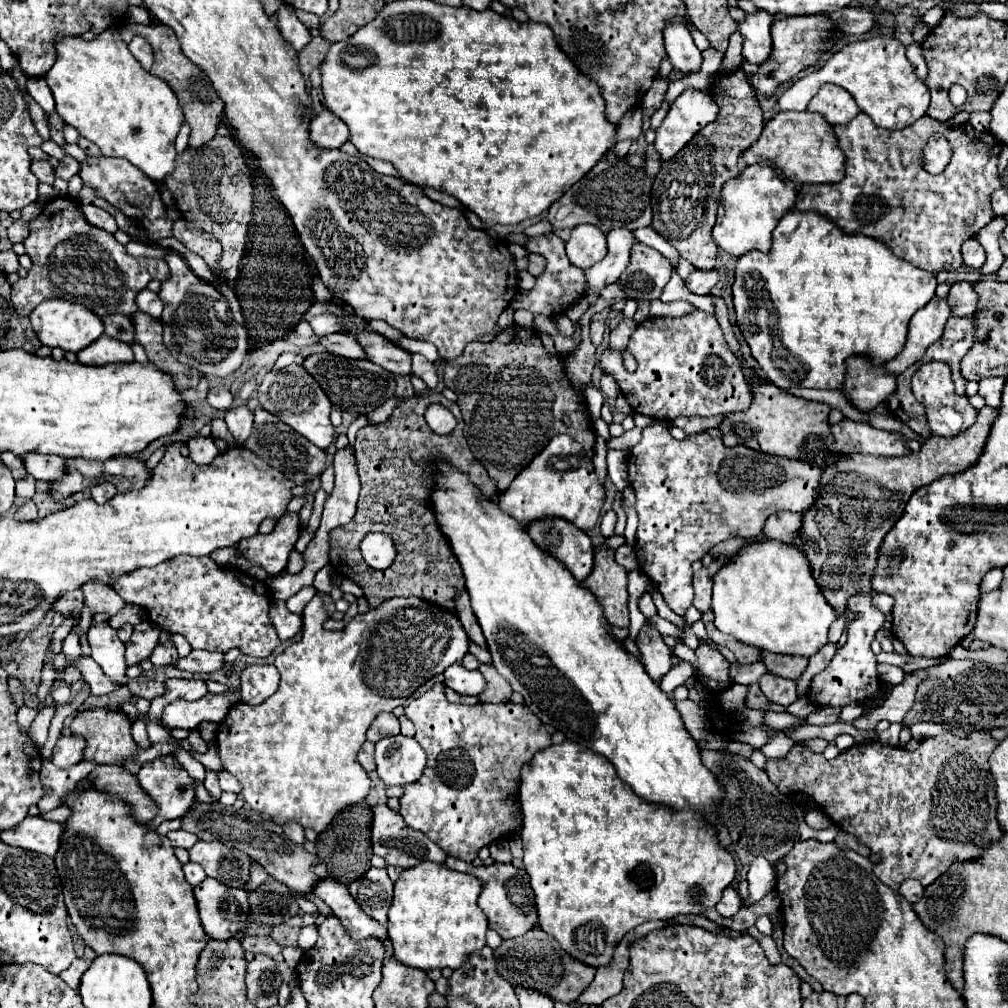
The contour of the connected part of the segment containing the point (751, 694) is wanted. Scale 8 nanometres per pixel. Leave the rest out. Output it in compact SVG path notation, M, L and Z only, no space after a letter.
M756 682L748 686L748 702L746 702L746 706L750 706L750 708L760 708L760 710L764 710L766 706L770 706L772 710L778 710L778 712L784 710L782 706L774 706L774 704L770 704L770 702L766 700L766 696L762 696L762 692L760 692L760 688L758 688Z

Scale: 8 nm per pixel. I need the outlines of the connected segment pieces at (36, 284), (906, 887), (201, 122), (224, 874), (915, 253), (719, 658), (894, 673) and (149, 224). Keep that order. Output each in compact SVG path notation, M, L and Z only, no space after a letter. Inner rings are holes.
M56 198L46 210L30 222L30 236L24 240L24 252L32 260L26 278L12 284L12 306L20 316L30 312L48 298L62 298L82 304L98 316L134 314L136 294L146 288L150 280L166 280L168 268L164 260L132 258L124 246L102 228L90 228L78 212L80 204L70 198Z
M906 880L906 882L900 886L900 894L902 894L910 904L916 904L916 902L922 898L922 892L924 892L924 886L922 886L918 880Z
M129 23L121 26L120 35L121 38L126 40L126 44L134 36L142 36L150 42L150 46L154 50L154 66L152 66L150 72L154 76L162 78L164 82L168 82L168 86L176 92L176 96L180 100L180 106L182 106L182 112L184 112L184 118L192 128L190 146L200 148L202 144L212 140L214 134L216 134L216 126L220 124L224 104L220 102L218 94L212 90L210 80L206 80L206 74L198 66L190 64L190 60L186 60L186 56L182 56L182 50L178 48L178 40L174 40L174 32L170 32L170 28L166 28L164 24L140 25Z
M198 840L190 848L190 860L200 864L210 878L216 878L226 886L244 888L250 878L252 858L246 852L228 848L222 842Z
M860 112L852 122L844 124L844 126L836 126L834 130L836 130L836 136L838 136L840 148L842 148L844 154L846 154L846 176L844 176L844 180L838 182L838 184L818 184L818 186L810 186L808 196L804 196L804 194L798 196L796 208L802 210L802 212L804 212L804 210L816 210L816 212L824 214L826 218L830 218L834 224L838 224L844 232L860 232L860 234L872 236L872 238L876 238L876 240L882 240L882 242L884 242L884 244L886 244L886 246L888 246L896 256L904 258L906 262L910 262L910 264L922 268L922 270L926 270L926 272L936 274L936 272L940 272L940 270L948 270L948 272L958 270L958 268L962 266L960 246L962 246L968 238L974 238L974 236L976 236L984 226L988 226L988 224L992 222L992 218L994 218L994 212L992 212L992 206L990 206L990 196L992 196L994 190L998 190L998 188L1002 186L1000 176L998 176L998 154L1000 154L1004 142L1000 142L1000 140L998 140L992 132L988 132L988 130L984 130L984 132L974 130L974 126L968 124L968 122L966 122L966 124L954 124L954 122L950 120L950 122L944 122L944 124L942 124L942 122L930 120L928 116L920 118L918 122L914 122L912 126L906 126L906 128L902 128L902 130L884 130L884 128L876 126L876 124L870 120L868 114ZM932 134L944 134L944 136L950 140L952 150L954 150L952 160L950 160L950 164L946 166L946 172L942 172L942 174L938 174L938 176L930 176L930 174L922 168L922 148L926 146L928 138L930 138Z
M700 644L696 648L696 656L698 656L698 664L700 664L702 674L706 674L712 680L720 680L720 682L730 680L728 678L728 662L718 650Z
M878 664L876 670L878 670L880 680L884 680L884 682L900 684L904 680L904 672L900 668L892 668L892 666L886 666L886 664Z
M88 156L88 160L80 162L80 172L78 176L82 182L90 188L96 190L98 198L104 198L108 204L118 208L124 216L140 220L142 228L148 232L150 240L160 240L172 236L172 220L166 216L166 206L160 200L160 188L144 176L138 168L134 168L128 160L122 158L106 158L106 156Z

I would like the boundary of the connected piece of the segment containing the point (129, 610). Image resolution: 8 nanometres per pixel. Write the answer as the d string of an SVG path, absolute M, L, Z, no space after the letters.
M126 604L122 608L122 612L118 612L116 616L112 616L109 620L110 626L115 630L118 630L124 624L136 625L142 621L143 616L140 616L144 610L140 606L132 606L132 604Z

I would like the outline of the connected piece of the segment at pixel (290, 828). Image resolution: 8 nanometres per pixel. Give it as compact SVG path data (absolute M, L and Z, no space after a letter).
M290 820L290 822L286 822L282 828L284 828L284 834L286 834L290 840L294 840L296 844L304 844L304 828L302 828L298 822Z

